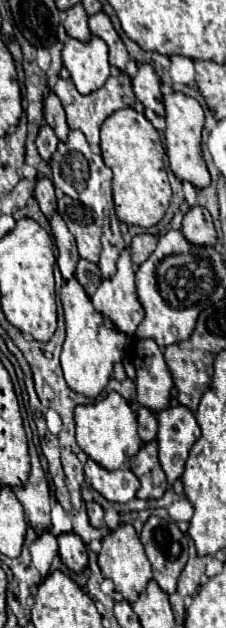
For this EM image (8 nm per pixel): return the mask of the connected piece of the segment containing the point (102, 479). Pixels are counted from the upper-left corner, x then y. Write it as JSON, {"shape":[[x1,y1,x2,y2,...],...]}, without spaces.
{"shape":[[87,459,85,477,95,491,99,491,105,499,109,499,113,503,131,501,139,489,139,479,133,475,133,471,129,467,109,471,109,469,97,465,93,459]]}

